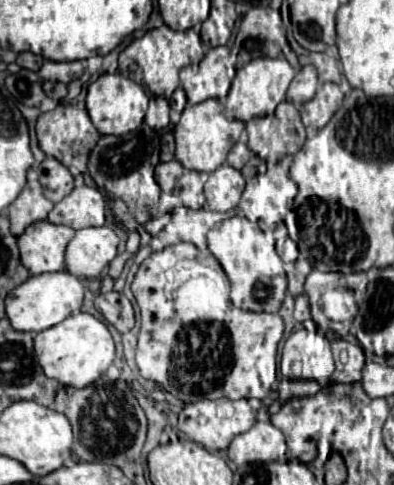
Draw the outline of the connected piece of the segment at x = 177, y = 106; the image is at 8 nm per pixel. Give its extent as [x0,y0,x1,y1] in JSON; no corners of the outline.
[170,88,187,113]

